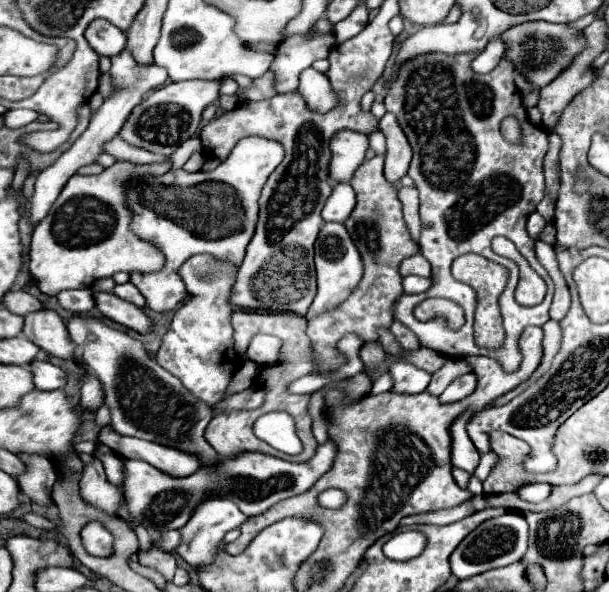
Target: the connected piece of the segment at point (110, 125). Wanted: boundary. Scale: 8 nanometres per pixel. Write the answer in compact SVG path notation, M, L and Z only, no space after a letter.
M124 50L124 52L118 54L118 56L112 56L112 70L110 70L110 74L112 74L114 84L116 84L114 96L110 96L110 100L104 100L102 108L98 108L98 112L92 116L90 126L88 126L88 128L84 130L84 134L72 144L72 148L66 150L52 166L48 166L44 172L38 174L38 178L36 178L36 190L34 190L34 196L32 196L32 200L30 200L30 220L32 220L34 226L36 226L40 220L44 220L44 216L46 216L48 210L52 208L54 200L58 198L58 194L62 192L62 188L66 186L66 182L70 180L70 176L74 176L74 174L78 172L78 168L96 162L96 158L104 152L104 144L118 136L118 132L122 130L124 122L128 120L132 108L140 104L140 100L144 98L144 94L146 94L148 90L152 90L152 88L162 86L162 84L168 80L168 72L166 72L164 68L158 68L158 66L154 66L154 64L142 68L140 64L134 64L134 58L130 56L128 50Z

